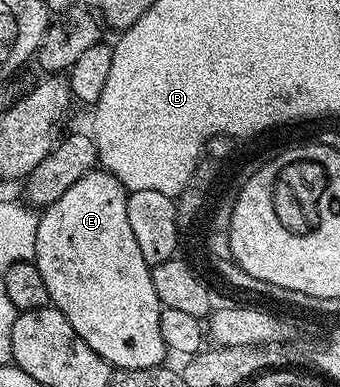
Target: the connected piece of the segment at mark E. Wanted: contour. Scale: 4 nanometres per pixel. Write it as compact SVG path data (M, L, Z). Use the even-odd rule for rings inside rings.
M99 167L92 169L81 179L77 179L77 183L73 183L73 187L69 187L69 191L65 191L65 195L61 195L61 199L57 199L57 203L46 206L39 213L37 243L33 260L37 271L41 271L41 279L45 279L45 287L51 296L51 305L62 311L65 319L69 319L73 331L77 331L77 335L81 335L81 339L85 339L85 343L89 343L89 347L93 347L93 351L97 351L97 355L101 355L101 359L108 361L116 370L153 369L166 362L163 360L169 357L169 350L161 339L161 315L159 314L161 306L157 299L157 291L153 291L152 266L148 265L145 255L141 255L141 251L137 248L137 239L133 239L133 230L129 228L128 192L129 190L112 173Z

